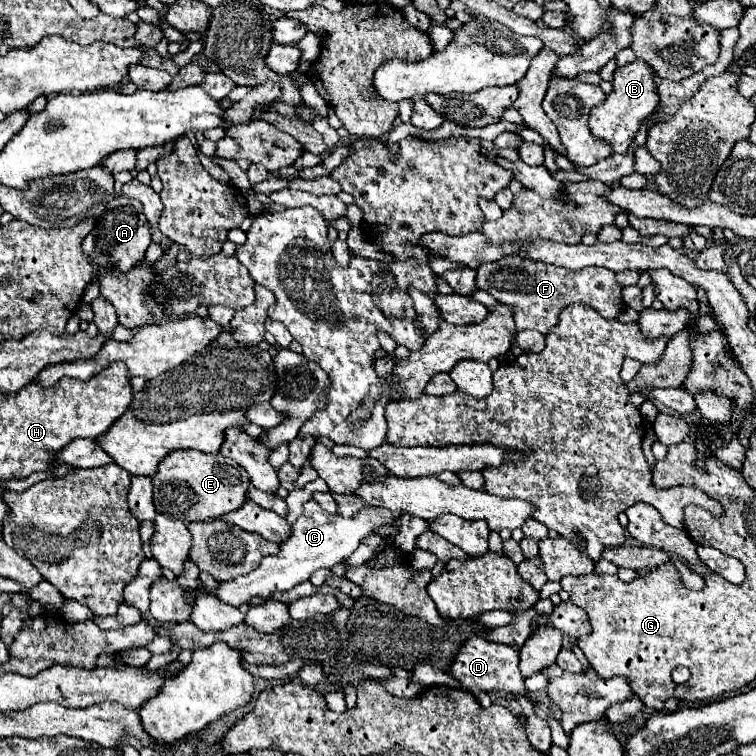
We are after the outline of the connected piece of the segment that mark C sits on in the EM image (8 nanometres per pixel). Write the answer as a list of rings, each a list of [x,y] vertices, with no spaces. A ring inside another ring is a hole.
[[[312,499],[304,505],[302,517],[292,525],[292,535],[288,541],[280,545],[280,551],[276,555],[264,557],[258,569],[254,569],[250,575],[220,583],[216,597],[220,597],[224,603],[232,607],[242,607],[242,605],[248,605],[248,601],[256,595],[270,597],[274,591],[288,591],[294,585],[310,579],[310,575],[316,569],[334,567],[342,563],[346,557],[350,557],[358,549],[362,539],[366,539],[368,535],[374,535],[384,525],[390,525],[390,527],[398,525],[398,517],[400,515],[392,515],[392,511],[388,511],[386,507],[366,505],[354,517],[344,519],[340,515],[330,515]]]

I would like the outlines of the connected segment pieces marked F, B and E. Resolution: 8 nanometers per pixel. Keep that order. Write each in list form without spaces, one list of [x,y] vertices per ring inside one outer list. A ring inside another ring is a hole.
[[[508,255],[508,259],[484,263],[484,267],[478,267],[476,285],[490,293],[492,297],[496,297],[500,303],[512,307],[516,331],[536,329],[546,335],[558,323],[560,311],[572,303],[590,305],[604,319],[614,319],[622,307],[622,287],[618,285],[614,271],[608,271],[604,267],[568,271],[564,267],[552,267],[552,263],[532,263],[532,259]]]
[[[636,59],[624,67],[618,67],[612,79],[614,91],[606,97],[604,105],[594,107],[590,111],[590,129],[598,139],[606,139],[612,143],[614,151],[624,155],[628,151],[632,139],[636,137],[636,131],[640,129],[640,123],[644,117],[648,117],[652,111],[656,111],[660,103],[660,95],[656,89],[656,73],[652,67],[648,67],[642,59]]]
[[[172,451],[158,465],[158,473],[152,483],[156,511],[172,519],[182,519],[184,523],[218,519],[240,509],[246,503],[246,493],[250,487],[250,479],[240,465],[220,453],[210,455],[202,451]]]

